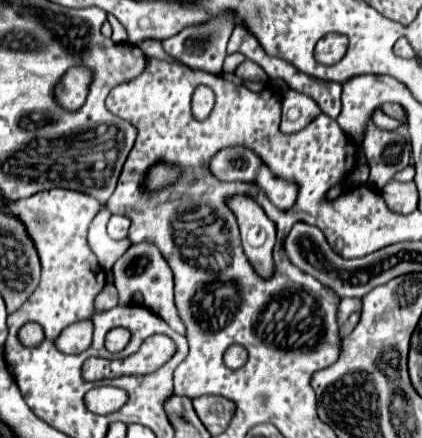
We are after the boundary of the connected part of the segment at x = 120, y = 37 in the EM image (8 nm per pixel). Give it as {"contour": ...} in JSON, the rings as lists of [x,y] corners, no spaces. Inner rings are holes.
{"contour":[[[109,16],[109,24],[113,26],[113,36],[111,36],[111,40],[113,40],[115,44],[125,44],[125,42],[127,42],[127,32],[125,32],[123,24],[121,24],[115,16]]]}

